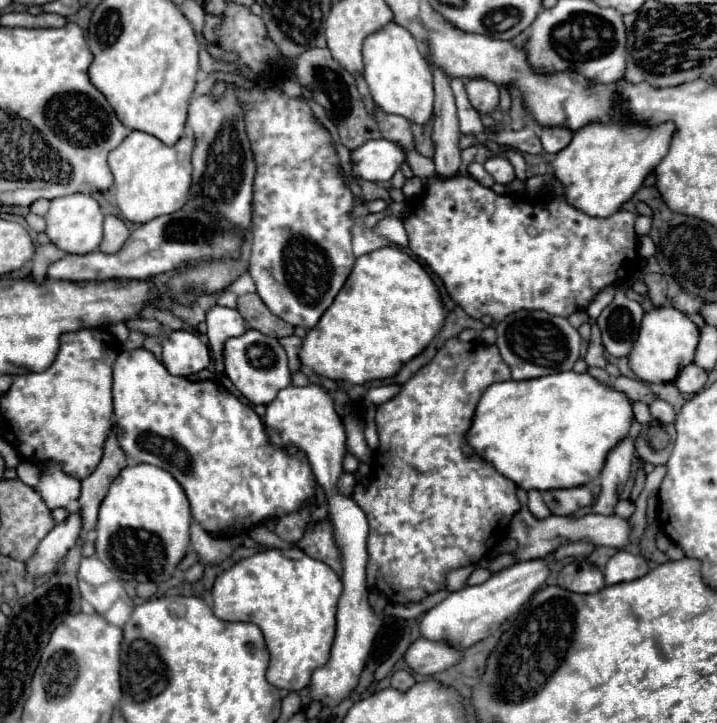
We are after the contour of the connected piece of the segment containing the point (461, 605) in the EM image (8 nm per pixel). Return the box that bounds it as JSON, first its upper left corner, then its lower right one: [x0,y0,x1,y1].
[420,560,550,648]

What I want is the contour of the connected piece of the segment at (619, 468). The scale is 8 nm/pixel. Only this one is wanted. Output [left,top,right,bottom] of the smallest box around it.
[592,438,634,516]

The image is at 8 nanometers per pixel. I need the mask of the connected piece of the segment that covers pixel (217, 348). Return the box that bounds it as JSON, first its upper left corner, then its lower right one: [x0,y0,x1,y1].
[206,306,246,378]

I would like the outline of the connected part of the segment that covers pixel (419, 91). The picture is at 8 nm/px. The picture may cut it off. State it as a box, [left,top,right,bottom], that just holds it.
[362,24,434,124]

